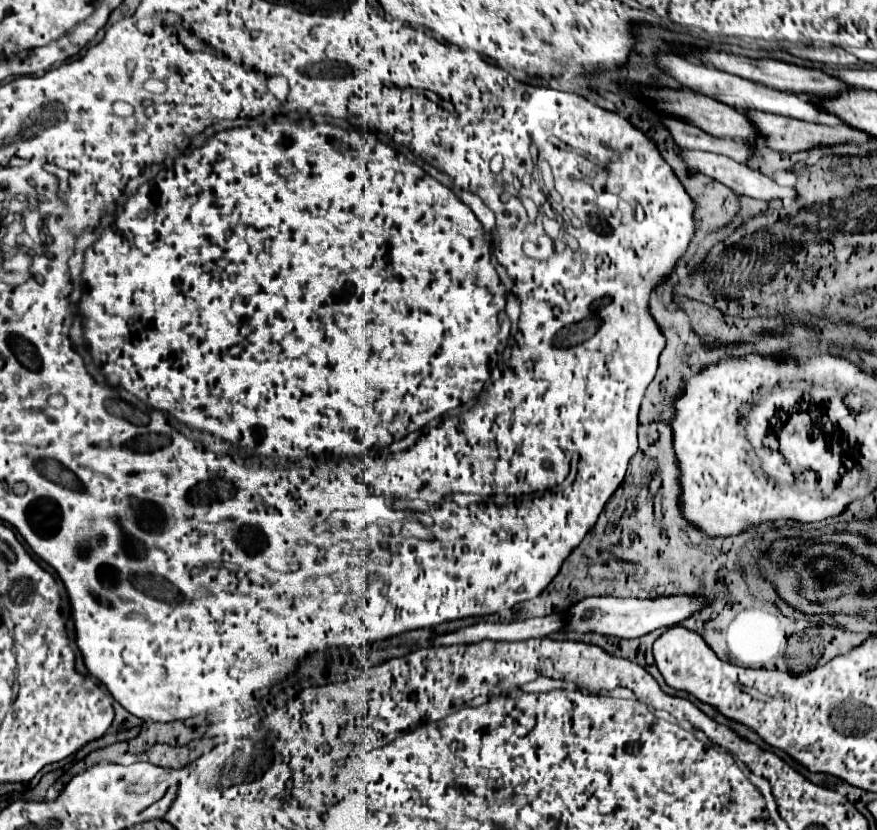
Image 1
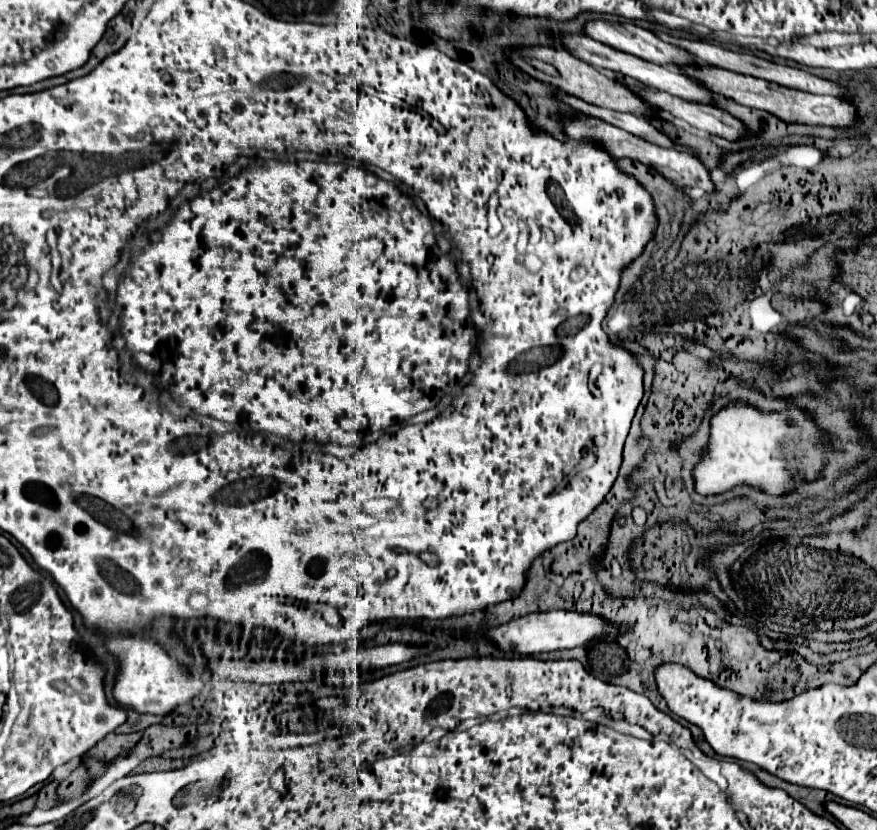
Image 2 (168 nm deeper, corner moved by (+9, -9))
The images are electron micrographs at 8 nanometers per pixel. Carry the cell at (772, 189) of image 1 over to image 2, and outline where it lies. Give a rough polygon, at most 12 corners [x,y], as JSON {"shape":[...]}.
{"shape":[[586,114],[566,136],[600,140],[616,158],[634,158],[680,188],[716,192],[694,154],[650,144]]}

